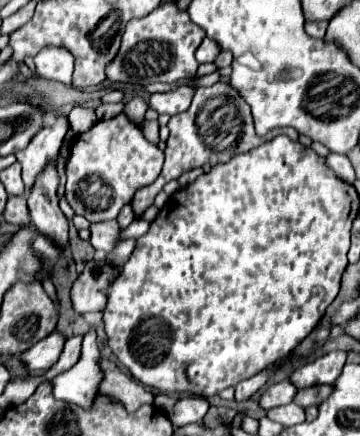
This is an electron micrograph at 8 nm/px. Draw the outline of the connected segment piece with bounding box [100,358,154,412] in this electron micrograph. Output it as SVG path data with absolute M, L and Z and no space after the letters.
M104 358L100 366L104 366L104 382L100 384L100 394L122 402L128 412L136 412L144 404L154 404L154 394L130 374L122 372L114 362Z

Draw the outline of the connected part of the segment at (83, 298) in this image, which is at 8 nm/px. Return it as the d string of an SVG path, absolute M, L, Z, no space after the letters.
M108 258L90 260L72 286L74 310L80 314L102 312L108 302L108 290L118 274L120 272L112 266L112 262L108 262Z

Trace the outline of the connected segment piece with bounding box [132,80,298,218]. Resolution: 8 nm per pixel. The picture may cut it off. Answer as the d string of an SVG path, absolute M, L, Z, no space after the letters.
M222 80L210 88L198 88L196 100L192 100L192 106L186 112L172 116L168 122L168 128L170 128L170 138L166 142L168 144L166 146L166 162L164 162L160 176L150 186L140 188L132 198L136 218L148 206L152 206L156 194L164 188L166 182L178 180L184 172L188 172L192 168L202 168L204 164L210 164L210 166L224 164L238 154L246 154L258 146L262 146L264 142L276 138L278 134L286 134L288 138L298 140L298 132L292 128L272 130L272 134L266 134L264 138L256 136L250 106L240 98L240 94L234 88L230 88L230 84L226 84Z

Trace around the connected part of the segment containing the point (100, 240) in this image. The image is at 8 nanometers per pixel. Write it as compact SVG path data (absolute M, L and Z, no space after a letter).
M108 220L108 222L100 222L100 224L92 224L92 246L96 248L98 254L110 254L116 244L120 242L120 232L122 228L118 226L118 220Z

